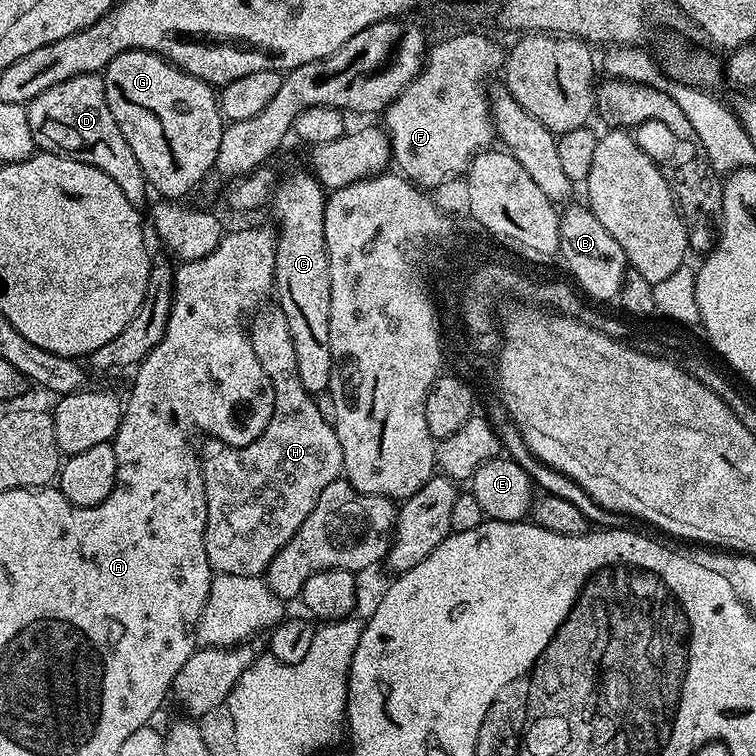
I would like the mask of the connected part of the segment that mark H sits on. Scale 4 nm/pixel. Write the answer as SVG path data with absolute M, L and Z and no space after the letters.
M279 306L268 307L261 307L251 317L250 339L254 346L254 354L258 354L258 362L262 362L262 370L266 370L266 374L272 377L272 385L274 386L274 414L270 418L266 430L262 430L262 434L258 438L241 443L239 446L233 446L231 443L223 440L208 438L205 439L205 444L201 443L198 448L200 469L202 470L204 489L206 490L206 530L204 531L206 558L210 562L213 573L216 574L263 577L268 571L274 554L278 554L278 550L282 550L282 546L286 546L286 542L290 542L290 538L294 538L298 526L302 526L302 522L306 522L306 517L310 514L310 510L314 510L318 498L322 498L322 490L326 490L326 486L330 486L330 482L341 479L344 471L342 446L338 442L338 434L336 433L333 421L329 419L326 412L326 417L324 417L323 410L316 405L317 397L313 393L308 392L306 386L302 386L302 378L298 376L298 358L294 354L294 338L290 334L290 322L286 322L286 314L282 314Z

